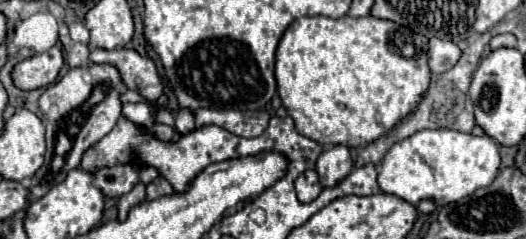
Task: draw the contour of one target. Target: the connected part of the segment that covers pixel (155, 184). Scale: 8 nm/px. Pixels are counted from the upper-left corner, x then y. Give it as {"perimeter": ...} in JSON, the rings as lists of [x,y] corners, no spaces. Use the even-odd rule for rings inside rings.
{"perimeter":[[[158,176],[156,180],[152,180],[152,182],[146,186],[146,198],[148,198],[148,200],[156,200],[156,198],[166,196],[166,194],[172,194],[172,192],[174,192],[174,190],[172,190],[170,182],[168,182],[166,178],[162,178],[162,176]]]}

